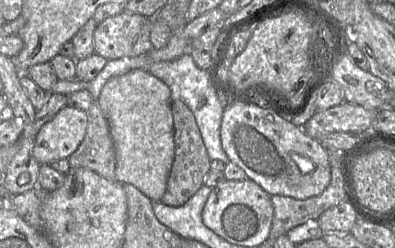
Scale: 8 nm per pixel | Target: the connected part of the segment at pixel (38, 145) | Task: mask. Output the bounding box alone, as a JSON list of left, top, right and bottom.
[33,107,87,165]

